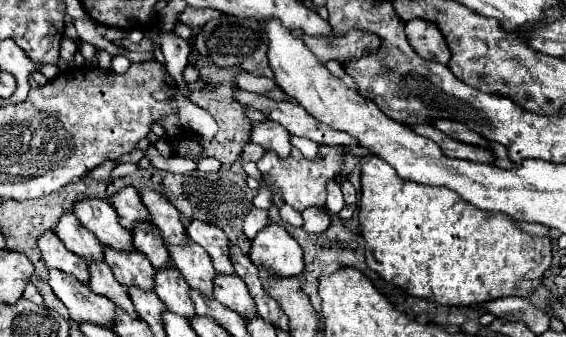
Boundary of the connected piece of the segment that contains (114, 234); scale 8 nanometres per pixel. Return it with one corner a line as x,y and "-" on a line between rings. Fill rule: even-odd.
80,199
74,205
74,215
88,231
98,237
102,245
126,253
134,251
132,233
118,223
118,215
108,201

